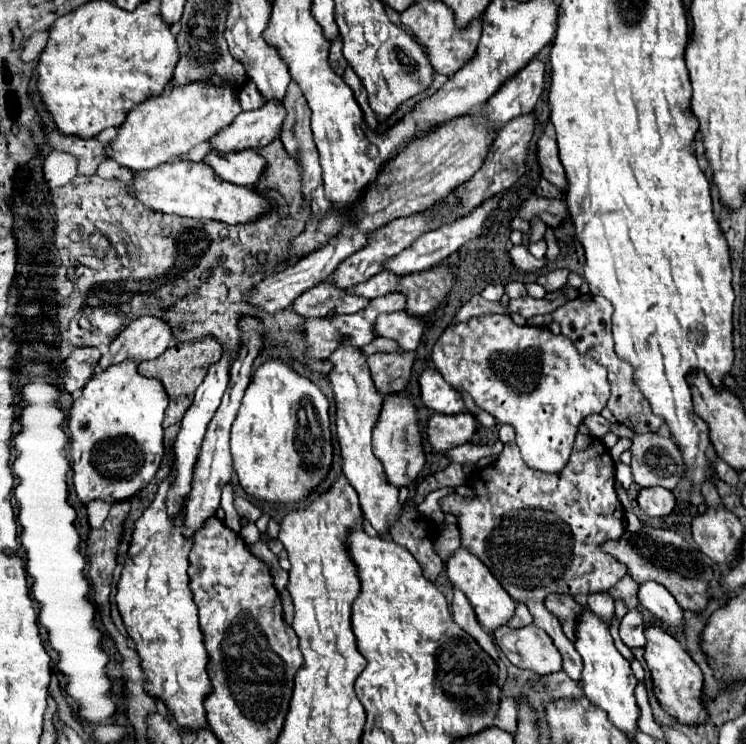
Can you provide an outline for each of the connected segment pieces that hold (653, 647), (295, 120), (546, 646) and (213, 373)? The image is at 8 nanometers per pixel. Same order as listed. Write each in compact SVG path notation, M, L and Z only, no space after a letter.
M648 625L646 627L646 647L644 659L652 675L654 695L660 701L662 709L676 717L680 723L702 723L706 719L706 711L700 701L702 689L702 673L686 649L662 627L662 625Z
M292 81L288 87L288 99L284 99L284 107L288 111L286 121L282 125L280 139L286 147L286 151L292 157L298 157L302 163L302 191L306 199L310 201L310 191L322 185L322 169L318 163L318 151L312 139L310 131L310 107L300 91L296 87L298 83Z
M532 625L524 629L508 629L506 633L514 637L514 641L510 645L502 645L502 651L512 665L530 669L538 675L562 671L562 655L552 639L544 631L540 631L540 627Z
M224 351L220 363L212 365L204 383L198 387L196 391L196 397L194 397L194 403L190 405L190 409L186 411L184 419L180 421L180 431L174 439L174 459L172 459L172 471L174 471L174 481L168 489L168 495L166 495L166 511L170 517L176 517L182 509L184 509L184 503L190 495L190 483L192 483L192 469L194 469L194 463L198 459L198 453L200 453L200 445L202 445L202 439L204 439L204 433L206 433L206 427L212 419L212 415L216 413L218 405L220 405L220 399L228 387L228 361L230 361L230 355L228 351Z

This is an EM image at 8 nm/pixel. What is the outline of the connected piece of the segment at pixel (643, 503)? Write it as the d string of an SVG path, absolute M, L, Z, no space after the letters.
M650 487L640 489L638 493L638 505L648 517L666 517L676 507L676 499L672 491L664 491L662 487Z

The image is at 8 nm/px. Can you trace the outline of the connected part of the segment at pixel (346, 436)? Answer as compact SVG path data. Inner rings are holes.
M338 347L334 355L328 359L334 363L334 369L326 377L332 383L336 407L338 407L336 429L338 429L338 443L344 459L342 471L350 481L350 485L356 489L366 519L380 535L384 535L388 531L388 525L394 519L398 519L402 511L402 503L398 503L398 489L394 489L384 479L382 463L372 453L372 429L382 409L382 395L376 391L370 379L366 357L360 353L358 347Z

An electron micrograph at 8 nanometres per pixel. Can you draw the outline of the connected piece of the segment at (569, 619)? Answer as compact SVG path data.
M550 593L544 599L544 605L552 615L558 617L564 635L574 641L574 619L582 611L582 607L570 595L558 595L558 593Z

